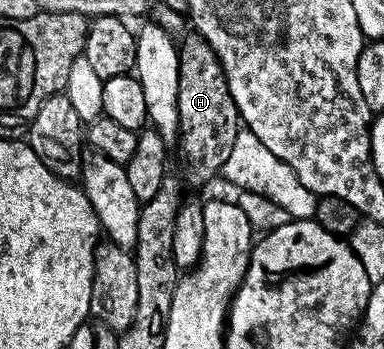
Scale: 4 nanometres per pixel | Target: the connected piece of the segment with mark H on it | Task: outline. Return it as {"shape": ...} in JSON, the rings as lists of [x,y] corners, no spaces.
{"shape":[[[189,33],[184,40],[179,40],[178,50],[178,148],[184,154],[189,181],[204,183],[221,174],[242,124],[214,49],[210,49],[201,35]]]}

